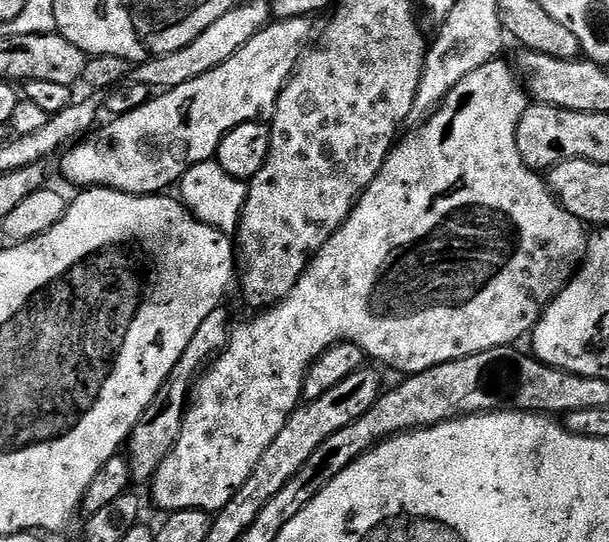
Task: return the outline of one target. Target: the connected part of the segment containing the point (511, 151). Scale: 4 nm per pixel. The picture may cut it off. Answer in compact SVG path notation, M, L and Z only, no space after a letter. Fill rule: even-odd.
M498 58L479 66L479 70L471 70L467 78L461 82L441 103L441 107L424 121L405 141L394 143L393 150L383 162L379 174L369 187L361 193L353 213L341 224L340 230L328 240L317 255L309 261L305 272L295 282L291 291L285 294L282 300L260 311L254 320L245 320L241 325L234 327L229 333L225 347L213 357L211 363L198 377L191 394L189 406L183 418L183 430L179 430L179 442L163 458L159 470L155 470L151 481L153 487L153 500L162 508L162 513L168 514L179 510L199 510L216 514L220 512L231 498L247 482L251 470L259 466L259 458L263 458L263 450L275 442L279 430L287 422L287 418L299 406L301 400L301 387L309 367L332 344L354 344L365 352L366 357L378 360L378 365L386 364L400 374L422 372L431 366L439 366L443 362L458 360L471 354L479 354L483 350L504 348L516 345L521 335L532 333L533 327L553 301L553 297L560 294L565 285L574 275L575 269L580 265L587 247L587 228L579 218L571 215L556 196L549 191L548 183L532 168L528 168L519 158L517 145L517 127L519 118L523 118L526 108L531 100L527 95L518 73L512 63L504 64L504 59Z

